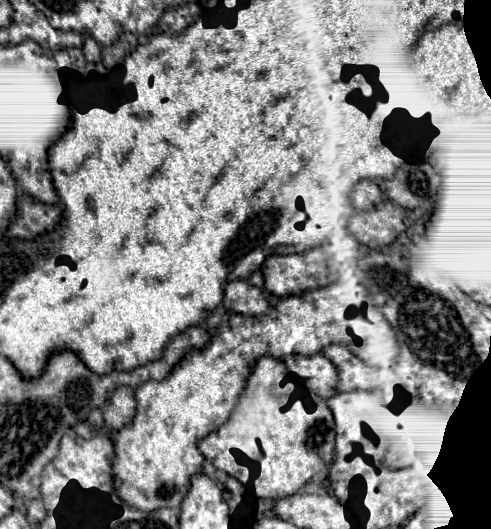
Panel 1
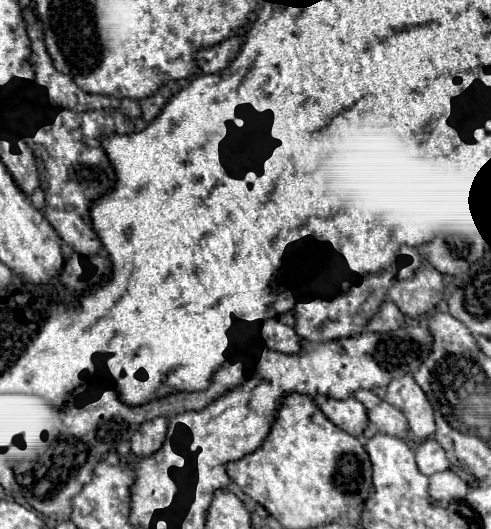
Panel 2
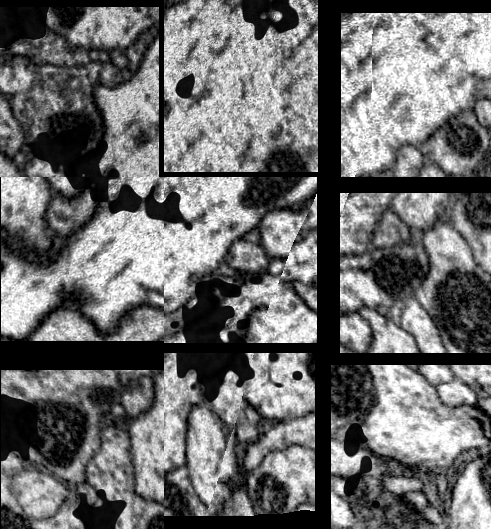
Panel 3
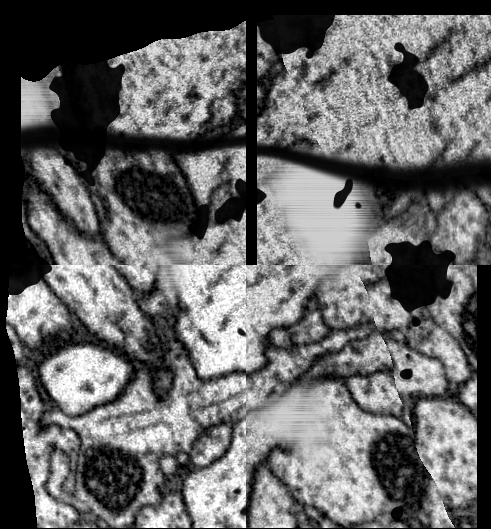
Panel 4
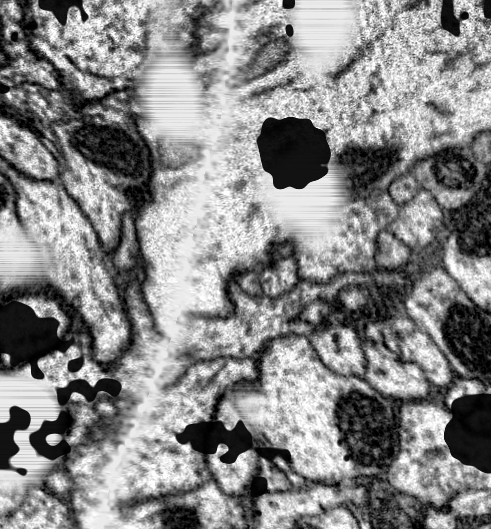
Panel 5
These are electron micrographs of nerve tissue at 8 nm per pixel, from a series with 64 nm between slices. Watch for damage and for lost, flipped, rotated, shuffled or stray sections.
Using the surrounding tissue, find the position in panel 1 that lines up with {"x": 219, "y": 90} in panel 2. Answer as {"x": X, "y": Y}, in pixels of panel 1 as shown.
{"x": 179, "y": 52}

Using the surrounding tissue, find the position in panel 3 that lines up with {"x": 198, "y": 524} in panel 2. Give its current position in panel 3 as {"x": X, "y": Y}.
{"x": 183, "y": 455}

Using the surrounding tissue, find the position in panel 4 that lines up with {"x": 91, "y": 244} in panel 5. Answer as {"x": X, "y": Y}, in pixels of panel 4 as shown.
{"x": 129, "y": 300}

